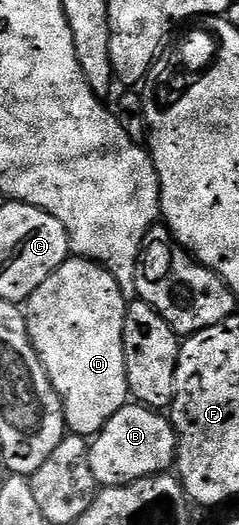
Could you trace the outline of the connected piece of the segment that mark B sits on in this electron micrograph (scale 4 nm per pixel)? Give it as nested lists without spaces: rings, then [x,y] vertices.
[[[129,401],[91,440],[88,449],[90,473],[94,473],[100,487],[121,487],[151,475],[162,475],[175,464],[177,446],[176,428],[167,414]]]

